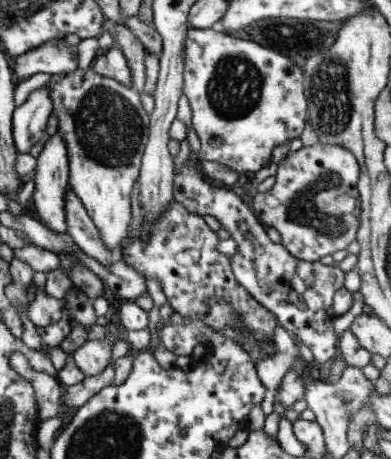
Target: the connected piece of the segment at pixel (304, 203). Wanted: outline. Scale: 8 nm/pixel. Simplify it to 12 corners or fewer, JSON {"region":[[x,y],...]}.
{"region":[[315,142],[279,161],[252,213],[291,256],[356,240],[353,154]]}

